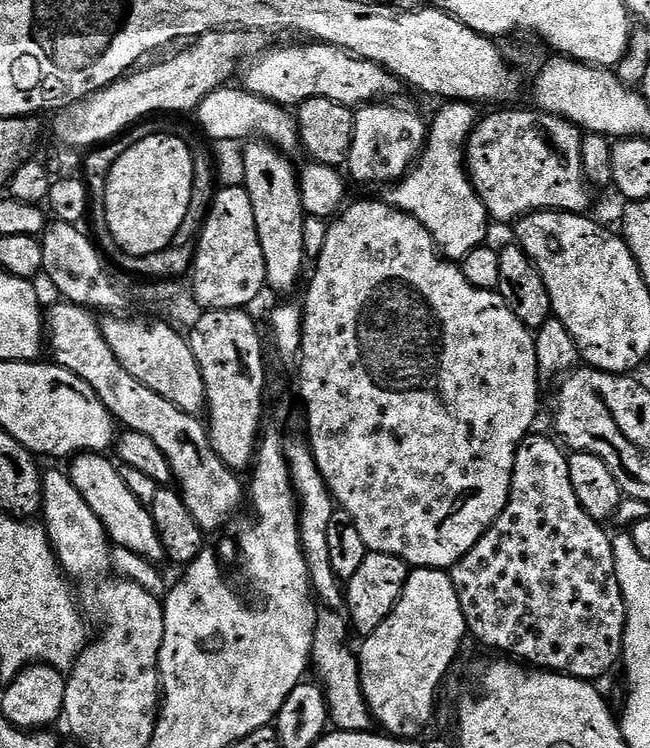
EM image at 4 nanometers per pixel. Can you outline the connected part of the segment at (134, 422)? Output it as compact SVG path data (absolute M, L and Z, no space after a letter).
M59 303L46 312L46 348L49 353L52 351L51 363L78 374L78 378L98 394L113 420L127 431L146 434L146 438L154 441L154 446L166 454L172 479L203 532L212 534L226 527L228 519L239 510L240 503L245 503L246 488L236 477L239 475L218 458L205 421L186 414L186 410L178 410L174 402L166 402L166 398L162 398L162 394L154 394L150 386L142 386L142 382L138 382L138 378L134 378L118 358L114 358L114 350L110 350L100 329L100 320L92 317L95 315L89 309L79 304Z

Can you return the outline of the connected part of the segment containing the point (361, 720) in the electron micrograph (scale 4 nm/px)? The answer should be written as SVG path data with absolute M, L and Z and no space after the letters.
M324 622L317 623L316 634L312 641L311 667L317 672L319 683L324 689L324 699L328 702L331 723L342 732L366 732L373 727L374 719L363 696L360 684L360 661L357 653L352 652L340 641L340 636Z

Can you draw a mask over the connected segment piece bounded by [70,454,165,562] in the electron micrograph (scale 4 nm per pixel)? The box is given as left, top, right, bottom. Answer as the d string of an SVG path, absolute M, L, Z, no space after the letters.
M80 454L71 461L70 475L78 494L86 498L86 506L98 514L109 539L119 548L125 548L135 556L142 556L149 562L165 559L164 547L158 538L151 511L130 494L126 482L122 482L120 468L104 454Z

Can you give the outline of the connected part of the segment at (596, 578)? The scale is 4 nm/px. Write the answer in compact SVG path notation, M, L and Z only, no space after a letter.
M530 434L518 446L510 494L502 514L450 569L450 575L471 639L537 669L596 682L621 659L628 617L616 577L613 537L604 533L601 521L582 510L578 494L574 494L574 482L570 482L569 453L551 435L536 435Z

